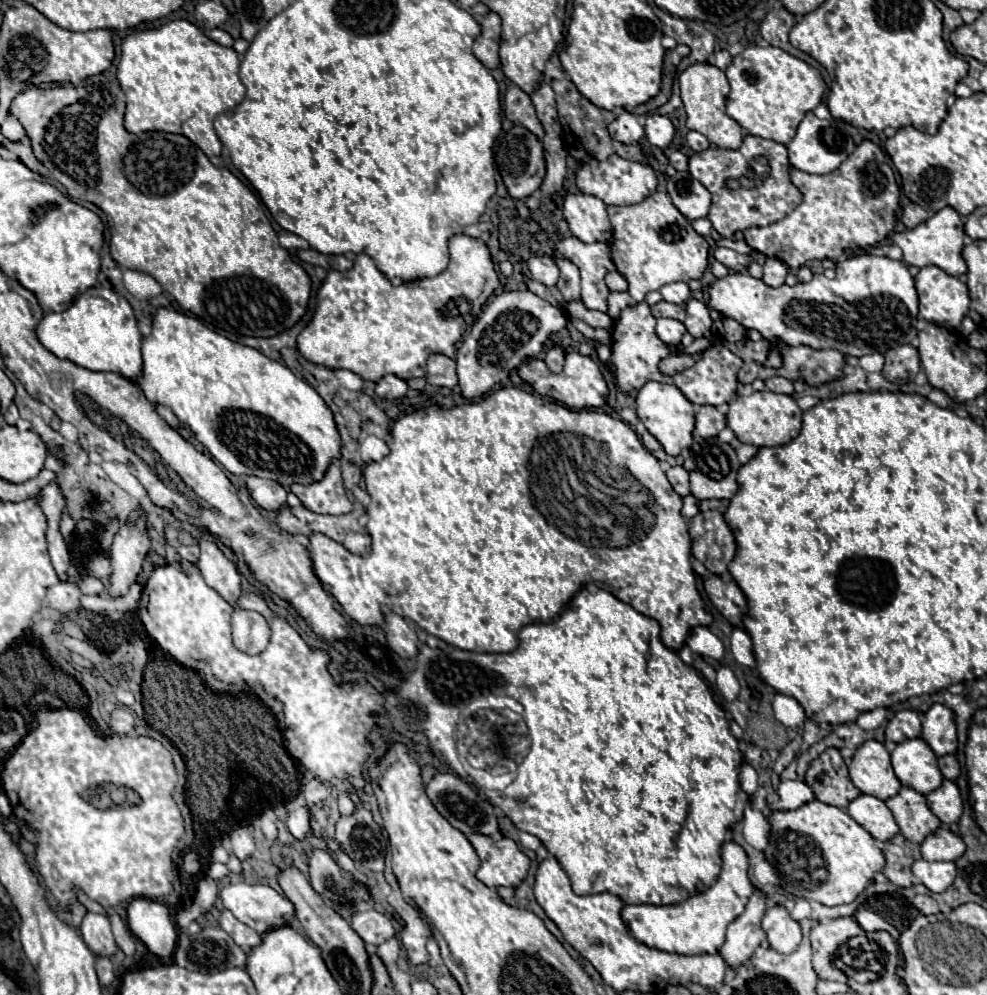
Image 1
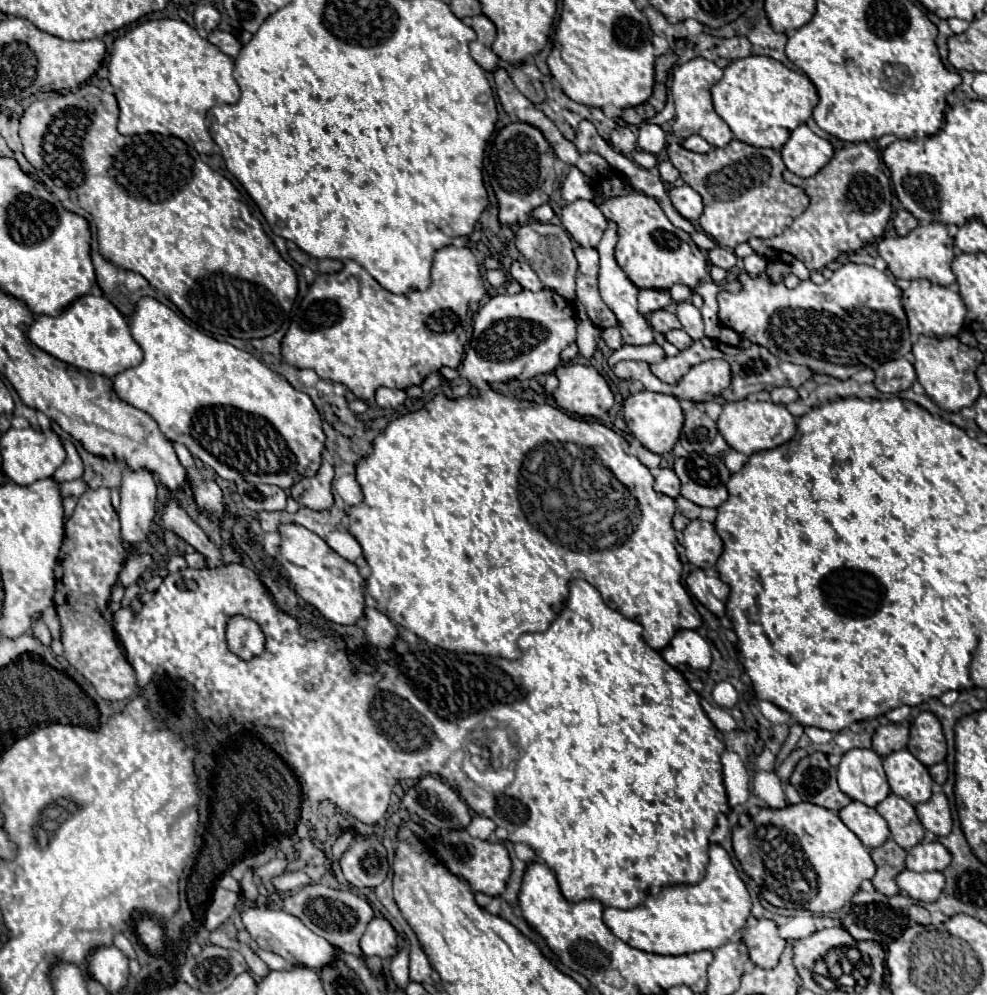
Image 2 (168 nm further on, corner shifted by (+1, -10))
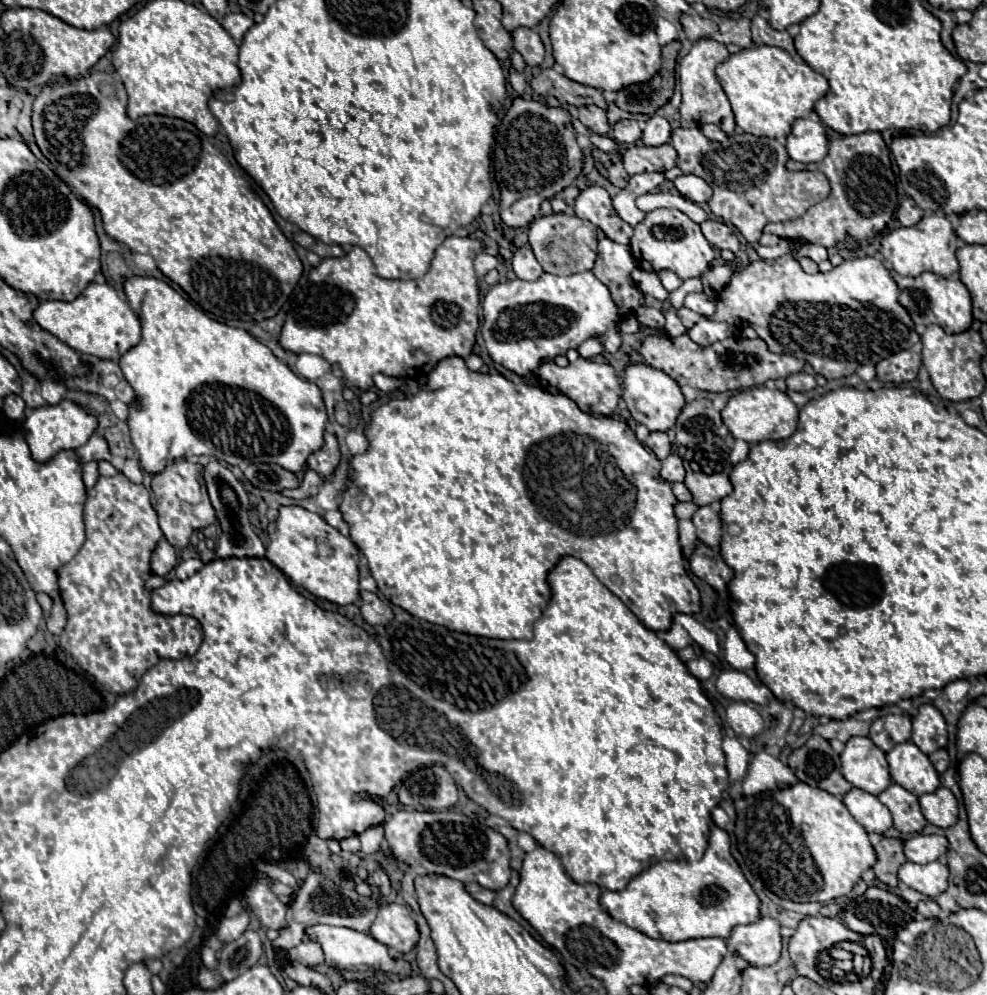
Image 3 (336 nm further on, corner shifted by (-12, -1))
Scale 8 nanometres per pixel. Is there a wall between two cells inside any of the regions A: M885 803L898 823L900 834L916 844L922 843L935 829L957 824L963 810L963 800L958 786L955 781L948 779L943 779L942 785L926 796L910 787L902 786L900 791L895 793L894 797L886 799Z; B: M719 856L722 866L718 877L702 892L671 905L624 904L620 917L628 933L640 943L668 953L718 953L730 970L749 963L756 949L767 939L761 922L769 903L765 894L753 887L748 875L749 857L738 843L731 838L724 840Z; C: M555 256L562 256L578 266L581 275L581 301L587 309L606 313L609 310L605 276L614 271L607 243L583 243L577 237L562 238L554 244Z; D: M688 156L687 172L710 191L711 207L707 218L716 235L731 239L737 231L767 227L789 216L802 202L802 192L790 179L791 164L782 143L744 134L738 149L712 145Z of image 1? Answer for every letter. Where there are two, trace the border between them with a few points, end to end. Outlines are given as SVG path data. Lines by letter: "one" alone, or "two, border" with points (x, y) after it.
A: two, border (925, 796), (927, 807), (943, 825)
B: two, border (756, 891), (749, 898), (741, 913), (726, 928), (725, 937), (719, 946), (718, 952)
C: one
D: one

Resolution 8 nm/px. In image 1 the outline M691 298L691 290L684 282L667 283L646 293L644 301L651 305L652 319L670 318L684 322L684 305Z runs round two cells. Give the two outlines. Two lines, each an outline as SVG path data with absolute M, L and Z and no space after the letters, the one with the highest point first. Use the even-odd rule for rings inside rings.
M684 282L667 283L656 289L646 293L644 301L648 305L656 305L660 301L668 301L676 305L684 306L686 301L691 298L691 290Z
M660 301L656 305L651 305L652 319L670 318L684 322L686 313L684 306L668 303L668 301Z

